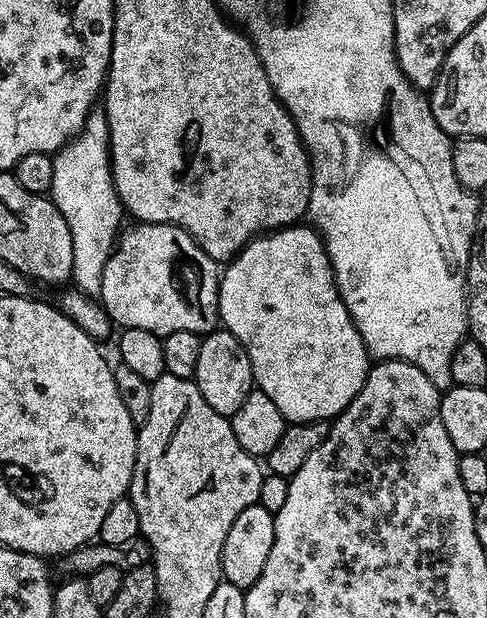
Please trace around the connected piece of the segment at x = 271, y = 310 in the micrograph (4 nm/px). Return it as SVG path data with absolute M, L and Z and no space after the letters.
M311 226L278 228L274 232L263 233L251 240L245 248L240 249L233 260L227 261L220 278L220 324L230 334L234 334L234 338L238 338L238 342L242 342L246 354L250 358L255 387L259 391L265 392L274 402L274 406L278 406L278 410L282 410L288 424L310 424L313 420L331 421L344 412L346 406L350 406L350 402L354 402L354 398L362 390L368 377L370 367L368 347L365 346L364 339L356 329L356 323L352 321L347 306L342 302L340 291L336 285L336 275L332 269L332 260L328 256L324 240L320 233Z

